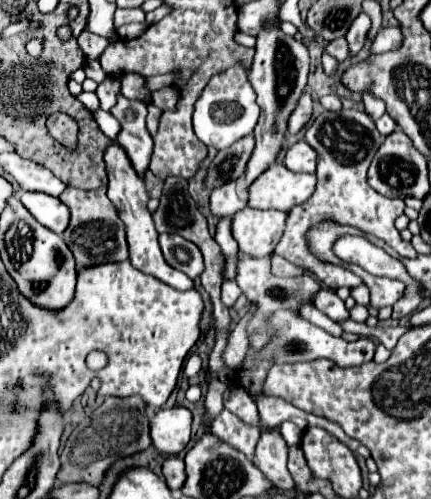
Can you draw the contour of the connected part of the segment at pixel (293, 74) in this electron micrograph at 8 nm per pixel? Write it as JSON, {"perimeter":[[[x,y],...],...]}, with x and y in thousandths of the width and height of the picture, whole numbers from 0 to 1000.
{"perimeter":[[[619,52],[594,74],[592,116],[582,128],[578,160],[596,184],[596,208],[606,216],[601,248],[592,253],[592,301],[578,317],[568,361],[582,373],[647,313],[666,281],[666,240],[689,212],[717,156],[717,104],[708,88],[664,70],[650,52]]]}

